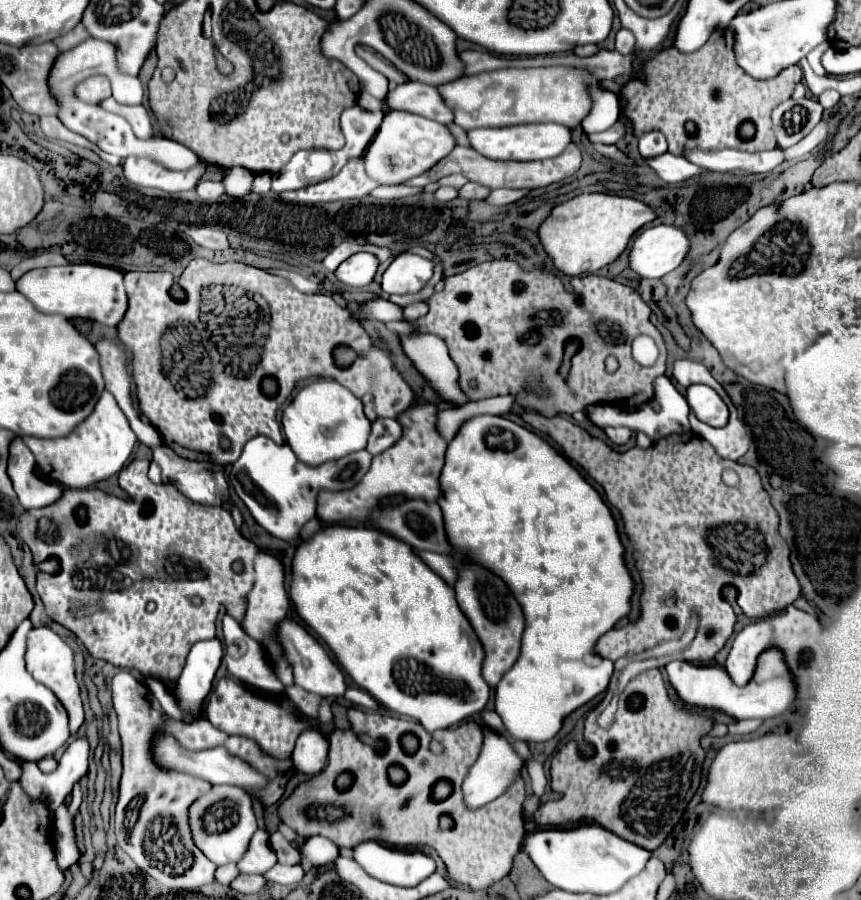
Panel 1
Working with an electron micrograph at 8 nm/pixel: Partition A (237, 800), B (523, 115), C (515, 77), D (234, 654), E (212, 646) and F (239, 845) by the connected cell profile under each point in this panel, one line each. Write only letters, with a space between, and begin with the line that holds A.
A F
B C
D
E

